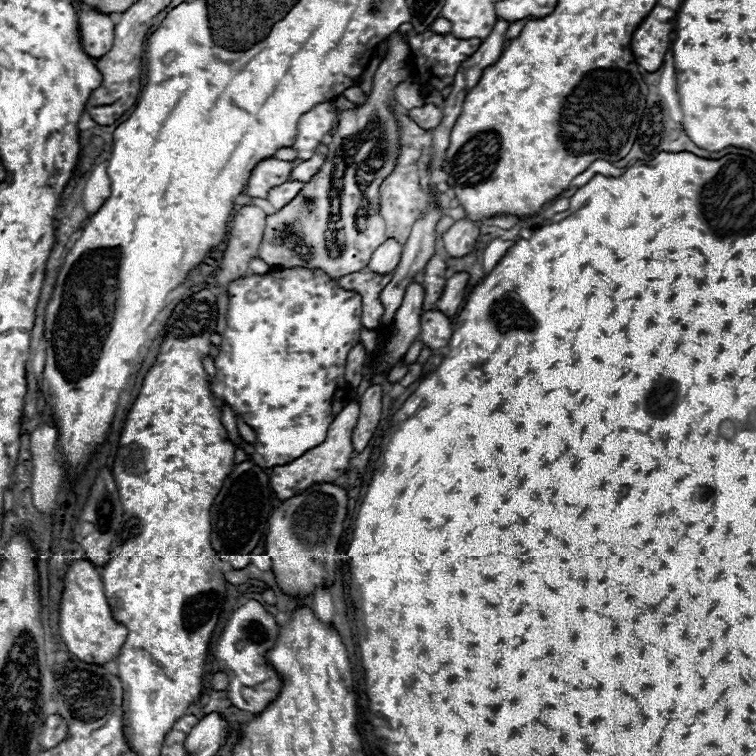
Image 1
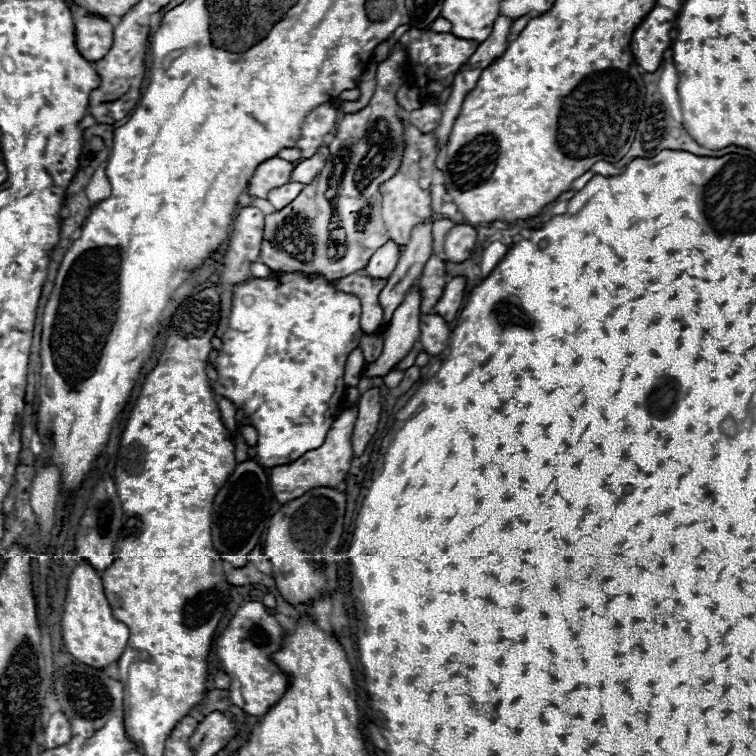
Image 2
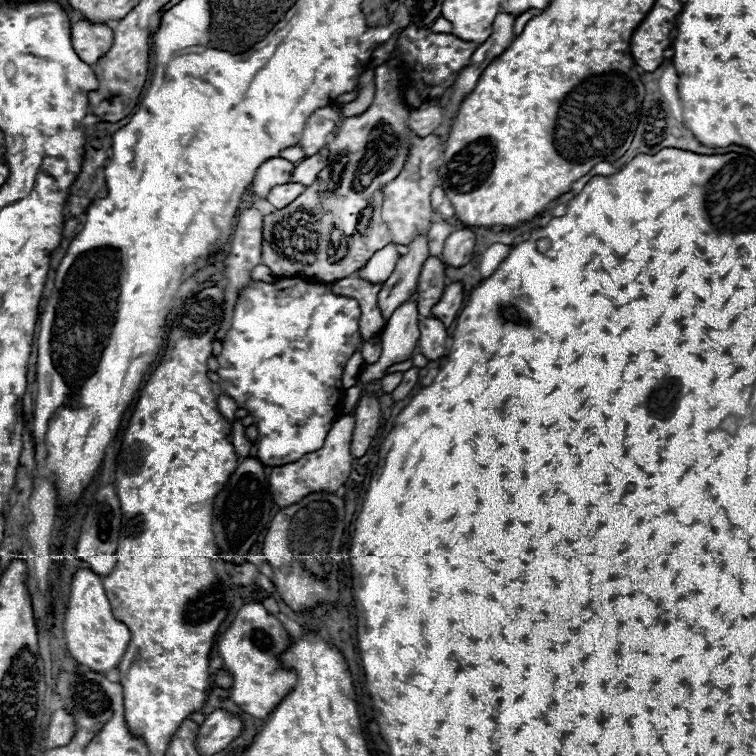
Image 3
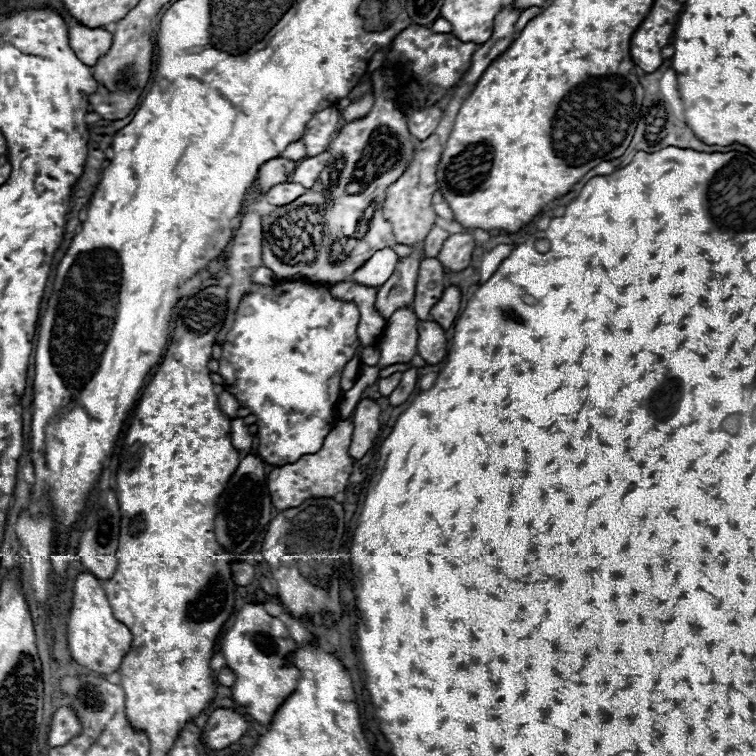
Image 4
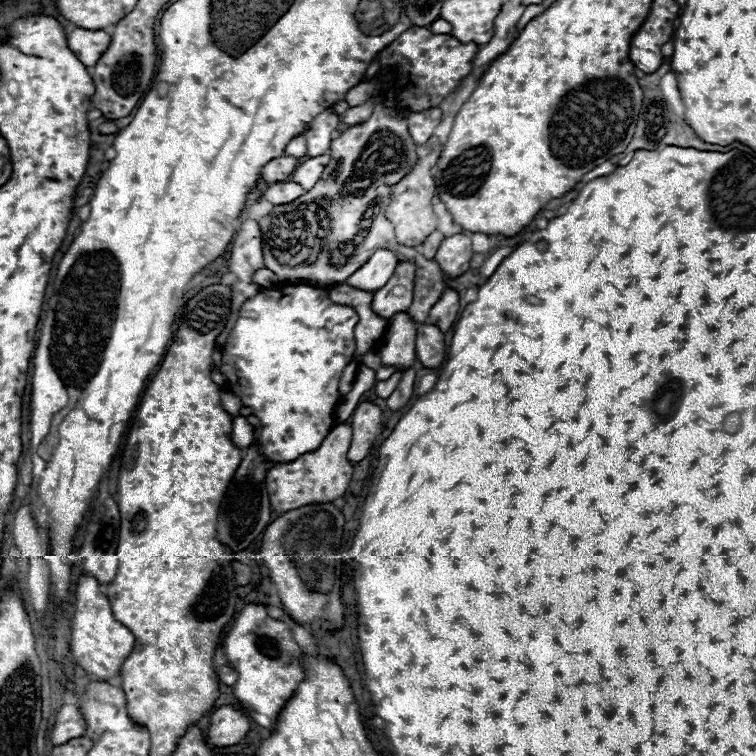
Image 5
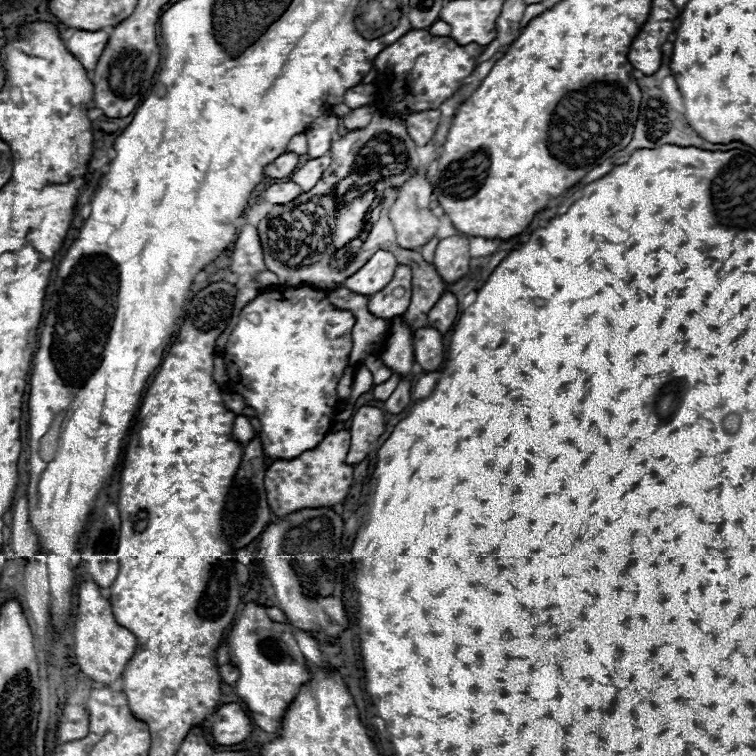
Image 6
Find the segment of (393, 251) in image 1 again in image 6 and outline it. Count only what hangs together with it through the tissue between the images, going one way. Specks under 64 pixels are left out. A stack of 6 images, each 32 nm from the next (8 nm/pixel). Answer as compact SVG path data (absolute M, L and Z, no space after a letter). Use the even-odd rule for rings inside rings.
M378 250L368 264L364 264L364 268L360 268L360 272L352 274L342 286L346 286L348 290L362 294L362 296L374 296L376 292L380 292L394 276L396 270L396 258L392 252L386 250Z

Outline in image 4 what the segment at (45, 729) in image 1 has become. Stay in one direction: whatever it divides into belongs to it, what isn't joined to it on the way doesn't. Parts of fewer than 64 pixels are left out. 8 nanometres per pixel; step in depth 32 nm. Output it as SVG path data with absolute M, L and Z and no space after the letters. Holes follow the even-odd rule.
M62 706L54 712L50 734L48 734L48 744L50 746L60 746L68 744L68 740L76 738L82 732L82 724L70 706Z

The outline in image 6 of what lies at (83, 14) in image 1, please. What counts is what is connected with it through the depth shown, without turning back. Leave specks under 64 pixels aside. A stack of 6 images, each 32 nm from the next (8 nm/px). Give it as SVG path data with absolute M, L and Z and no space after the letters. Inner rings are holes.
M74 30L74 34L66 42L66 46L68 46L68 52L76 60L80 60L84 70L92 72L92 68L96 68L96 64L98 64L98 58L100 58L106 42L108 42L108 34L102 30L96 30L96 32Z

